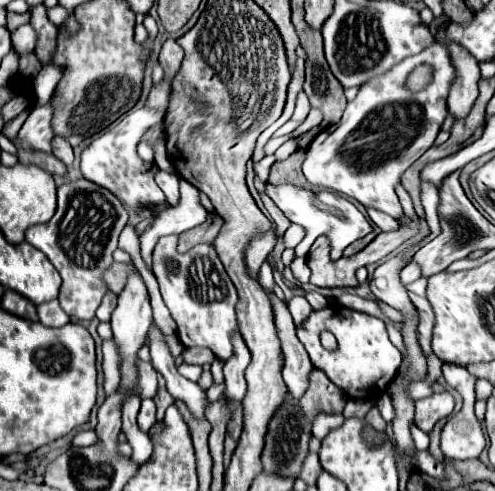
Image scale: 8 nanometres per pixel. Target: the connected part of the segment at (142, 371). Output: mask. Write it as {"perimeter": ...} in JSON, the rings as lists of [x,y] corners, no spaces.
{"perimeter":[[[139,362],[139,394],[143,394],[143,398],[157,394],[157,372],[147,362]]]}

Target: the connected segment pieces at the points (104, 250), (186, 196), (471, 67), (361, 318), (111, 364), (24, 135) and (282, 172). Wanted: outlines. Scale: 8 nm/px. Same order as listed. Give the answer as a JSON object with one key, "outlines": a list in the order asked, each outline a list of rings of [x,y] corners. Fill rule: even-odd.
{"outlines":[[[[79,178],[75,182],[65,182],[57,190],[57,212],[47,224],[33,226],[27,230],[25,240],[41,250],[51,264],[59,270],[63,284],[59,290],[61,308],[73,320],[91,320],[99,308],[105,292],[109,290],[103,274],[115,262],[113,252],[119,244],[119,234],[129,220],[129,212],[123,202],[115,198],[107,188]]],[[[181,180],[181,200],[175,206],[165,206],[157,212],[155,222],[141,234],[141,256],[151,266],[151,252],[161,236],[187,232],[207,220],[207,210],[199,202],[199,190],[187,180]]],[[[447,42],[447,46],[451,46],[451,58],[455,58],[457,66],[457,78],[447,98],[447,106],[453,118],[465,118],[479,96],[479,64],[469,54],[463,54],[455,42]]],[[[341,304],[327,306],[319,312],[311,312],[305,322],[297,326],[297,338],[305,346],[313,366],[317,370],[323,370],[327,378],[341,388],[349,398],[379,398],[387,386],[393,382],[397,368],[401,364],[401,352],[391,344],[385,324],[379,318],[373,318],[369,314],[345,308]],[[329,330],[337,338],[337,350],[325,350],[319,342],[319,332]]],[[[113,340],[103,342],[103,374],[105,374],[105,394],[111,396],[119,388],[119,356],[115,352]]],[[[51,104],[31,110],[29,118],[25,120],[23,128],[19,130],[19,144],[27,148],[51,152],[51,138],[55,136],[51,130],[51,114],[53,114]]],[[[297,150],[293,152],[287,160],[275,162],[271,168],[271,176],[269,176],[269,184],[295,184],[295,186],[311,186],[303,172],[301,172],[301,164],[305,160],[305,150]]]]}

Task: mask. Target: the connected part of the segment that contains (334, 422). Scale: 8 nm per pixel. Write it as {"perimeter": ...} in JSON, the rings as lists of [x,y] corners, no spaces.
{"perimeter":[[[317,414],[313,420],[313,436],[315,438],[323,438],[323,434],[327,434],[327,430],[333,430],[335,426],[343,424],[343,414]]]}

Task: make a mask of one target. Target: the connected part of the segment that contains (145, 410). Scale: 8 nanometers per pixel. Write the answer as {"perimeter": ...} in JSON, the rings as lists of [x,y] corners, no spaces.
{"perimeter":[[[143,400],[141,402],[141,410],[137,416],[137,424],[143,432],[147,432],[155,422],[155,402],[153,400]]]}

